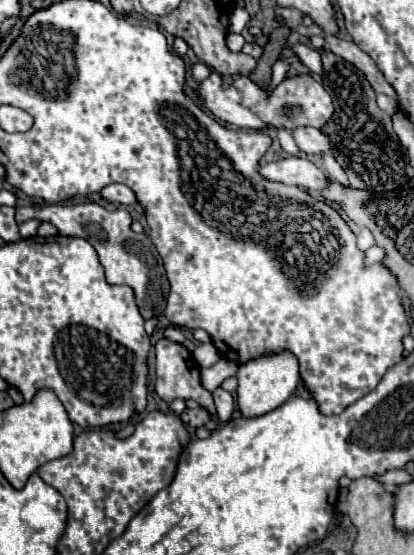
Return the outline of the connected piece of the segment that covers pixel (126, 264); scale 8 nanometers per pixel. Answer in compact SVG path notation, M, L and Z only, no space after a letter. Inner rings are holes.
M86 202L86 204L72 204L72 206L64 206L64 204L48 204L44 208L34 208L34 206L16 206L16 222L22 224L26 220L32 218L40 218L44 222L54 224L62 236L78 236L84 238L88 242L92 242L92 246L96 248L100 262L104 266L106 272L106 282L108 284L126 284L134 290L134 298L136 304L140 308L140 314L144 316L144 320L150 320L152 316L160 316L166 308L166 298L170 292L168 286L168 278L164 272L162 262L156 256L156 248L154 244L144 236L144 234L136 234L132 232L132 216L128 210L106 210L100 204L94 202Z

